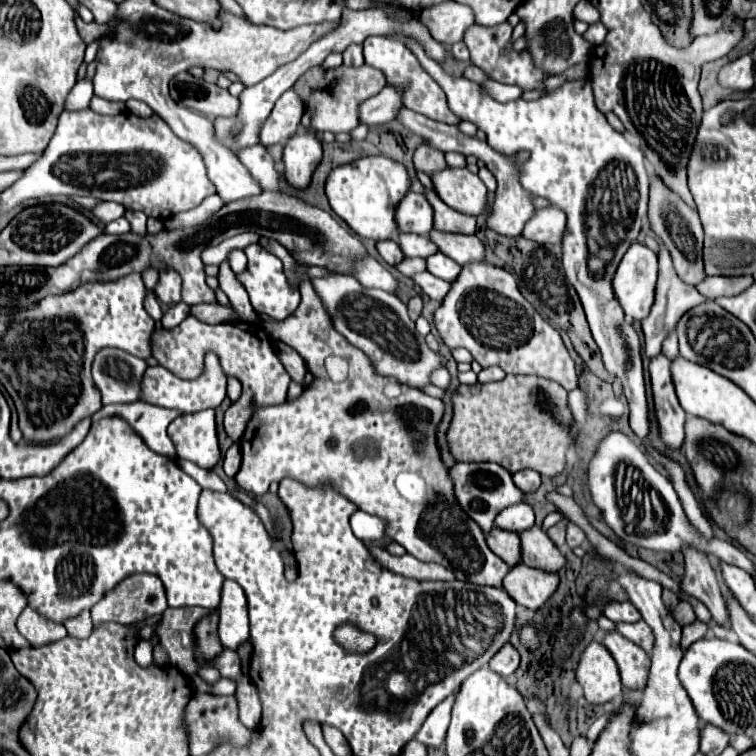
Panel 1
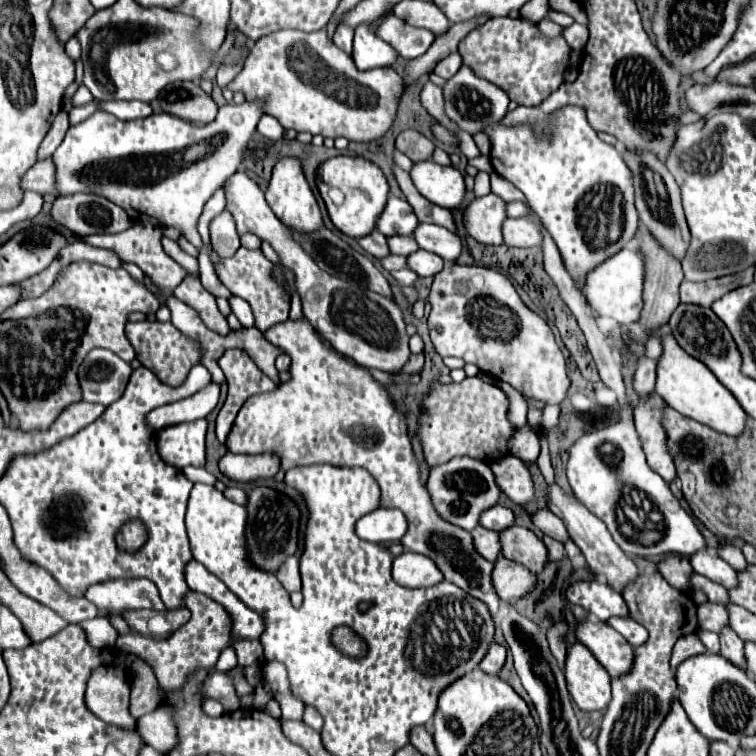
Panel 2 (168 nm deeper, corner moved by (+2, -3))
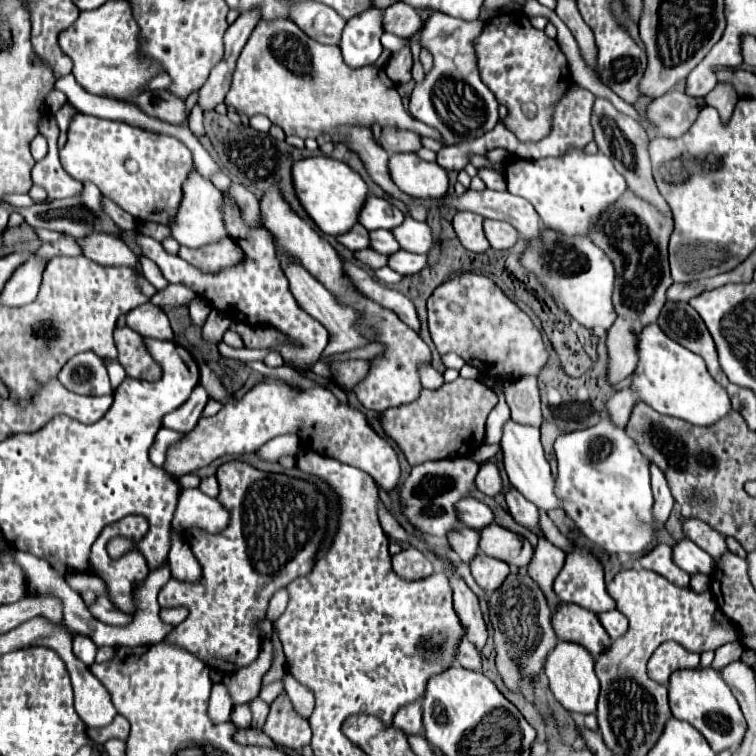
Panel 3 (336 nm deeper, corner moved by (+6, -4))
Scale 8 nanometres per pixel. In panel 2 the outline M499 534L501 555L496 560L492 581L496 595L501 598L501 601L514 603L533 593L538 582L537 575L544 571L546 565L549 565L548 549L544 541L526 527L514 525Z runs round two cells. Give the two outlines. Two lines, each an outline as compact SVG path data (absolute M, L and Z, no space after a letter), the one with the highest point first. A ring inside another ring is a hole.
M514 525L499 534L504 558L525 566L534 575L539 575L549 565L548 549L532 530Z
M500 555L492 572L492 581L496 595L501 598L501 601L514 603L533 593L538 578L525 566Z

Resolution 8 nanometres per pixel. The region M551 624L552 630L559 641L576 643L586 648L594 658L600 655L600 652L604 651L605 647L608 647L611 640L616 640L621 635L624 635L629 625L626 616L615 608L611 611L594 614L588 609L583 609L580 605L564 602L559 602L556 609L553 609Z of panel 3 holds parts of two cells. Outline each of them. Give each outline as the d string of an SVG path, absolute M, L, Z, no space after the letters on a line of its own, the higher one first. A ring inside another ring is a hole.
M559 602L553 609L551 624L559 641L576 643L586 648L594 658L611 642L597 614L580 605Z
M615 608L611 611L602 612L597 614L598 620L600 621L601 627L609 635L609 639L616 640L621 635L624 635L628 629L628 621L626 616L620 613L620 611Z

